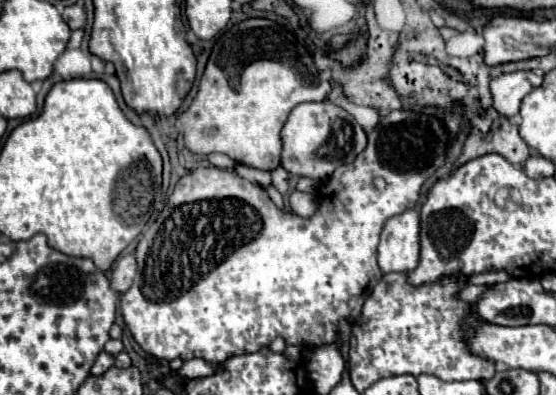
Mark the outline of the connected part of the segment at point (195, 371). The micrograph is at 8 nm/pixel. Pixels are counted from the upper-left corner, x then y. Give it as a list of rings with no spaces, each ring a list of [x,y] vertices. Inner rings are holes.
[[[191,359],[191,361],[185,361],[183,367],[179,369],[179,375],[185,377],[185,379],[203,379],[203,377],[209,377],[217,373],[217,369],[209,363],[205,363],[203,359]]]

